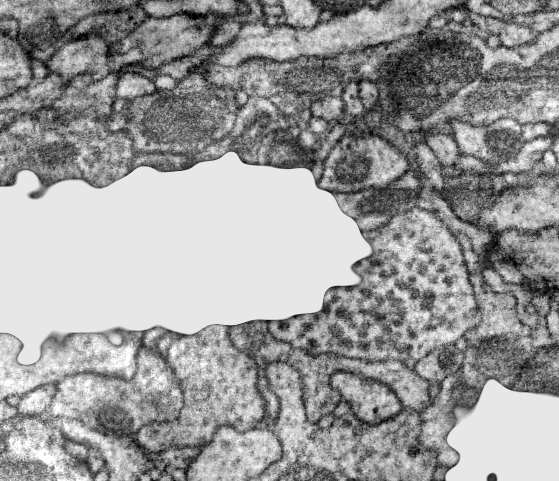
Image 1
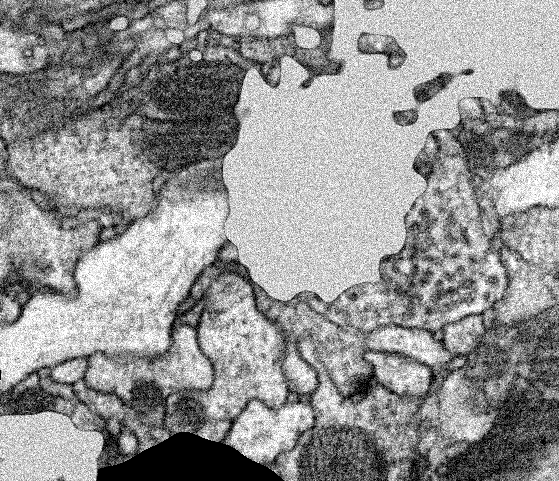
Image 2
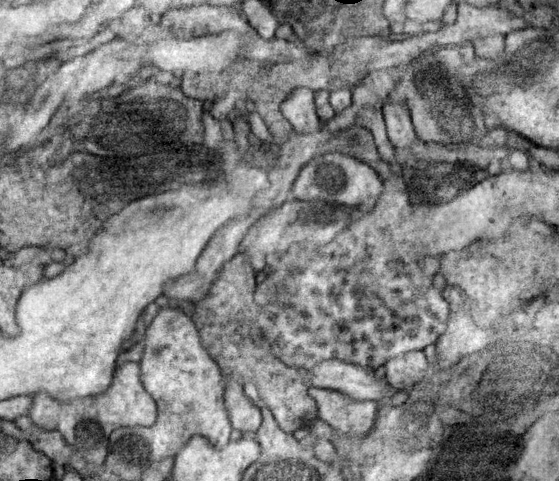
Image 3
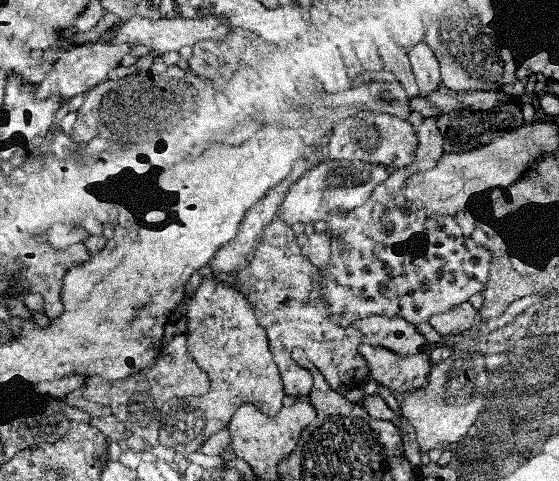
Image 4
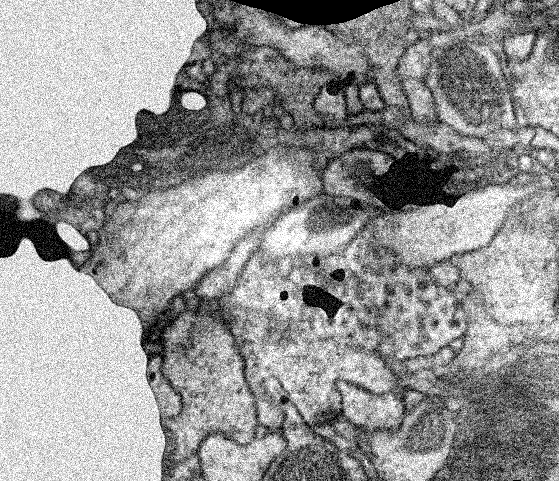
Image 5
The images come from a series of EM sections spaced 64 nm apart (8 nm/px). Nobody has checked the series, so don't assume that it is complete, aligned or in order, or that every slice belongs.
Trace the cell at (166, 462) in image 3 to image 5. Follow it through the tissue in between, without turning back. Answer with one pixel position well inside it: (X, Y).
(192, 467)

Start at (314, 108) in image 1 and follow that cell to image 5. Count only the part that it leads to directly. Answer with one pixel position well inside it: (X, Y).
(331, 102)

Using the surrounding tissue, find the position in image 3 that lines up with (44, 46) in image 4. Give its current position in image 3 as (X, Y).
(38, 58)

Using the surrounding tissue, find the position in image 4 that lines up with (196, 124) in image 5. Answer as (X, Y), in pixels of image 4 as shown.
(181, 115)

